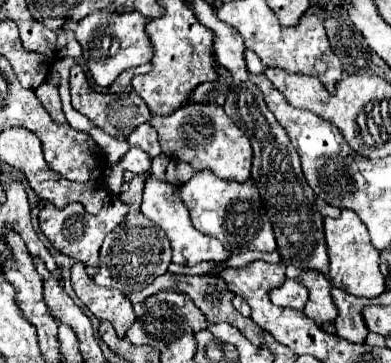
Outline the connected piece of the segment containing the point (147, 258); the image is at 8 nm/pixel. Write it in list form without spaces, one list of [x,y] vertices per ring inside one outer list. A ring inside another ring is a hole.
[[[135,176],[129,182],[129,190],[119,194],[119,200],[129,206],[129,214],[125,216],[127,228],[115,228],[111,234],[105,236],[105,242],[101,246],[101,266],[93,278],[95,284],[121,290],[123,294],[147,288],[157,276],[165,274],[167,266],[171,264],[171,246],[165,232],[161,228],[155,228],[155,224],[147,220],[139,210],[143,182],[145,182],[143,176]]]

